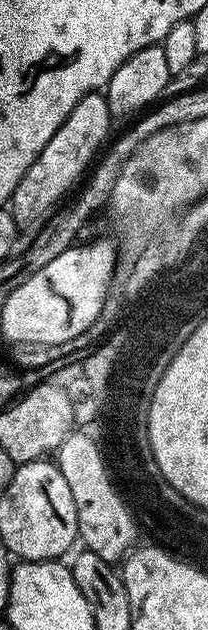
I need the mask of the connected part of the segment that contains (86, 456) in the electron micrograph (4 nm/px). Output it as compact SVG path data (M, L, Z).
M73 432L59 445L57 465L69 484L69 492L73 492L73 504L77 504L79 538L83 542L82 545L97 552L101 560L119 564L136 545L137 519L113 481L113 474L104 451L98 441L90 433L87 434Z

